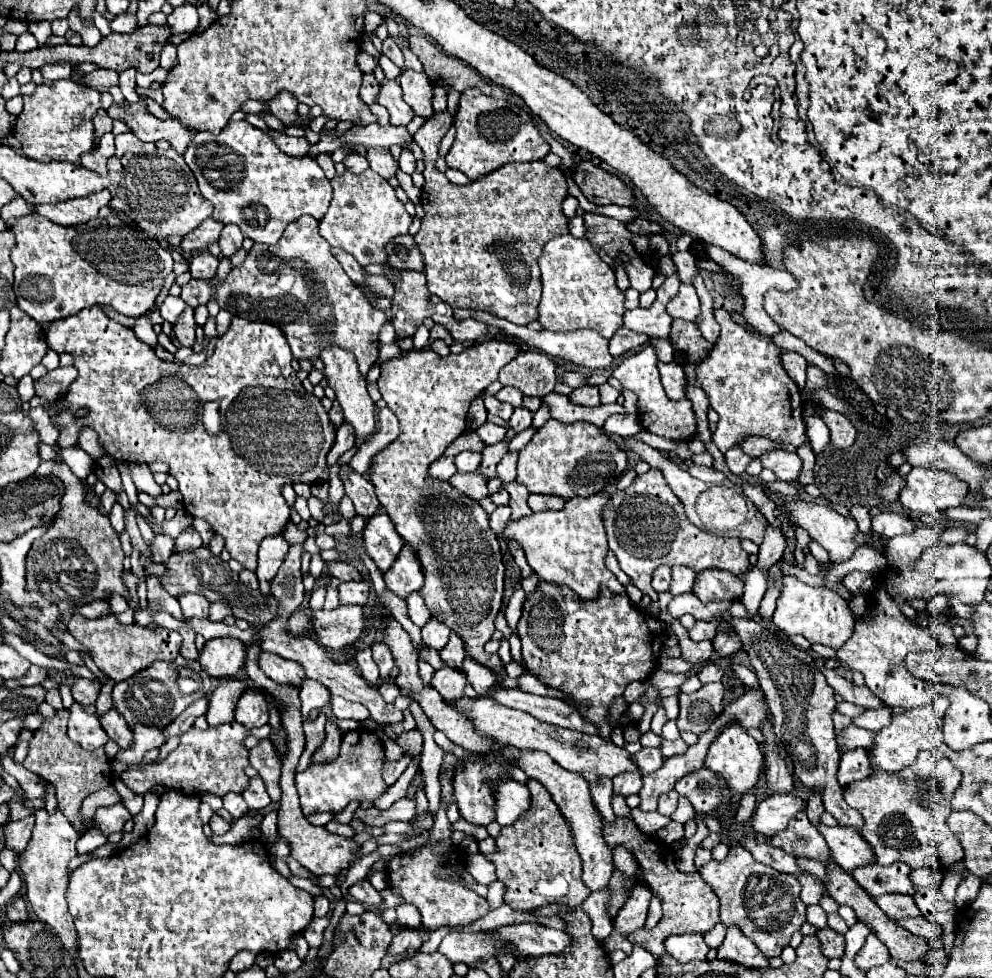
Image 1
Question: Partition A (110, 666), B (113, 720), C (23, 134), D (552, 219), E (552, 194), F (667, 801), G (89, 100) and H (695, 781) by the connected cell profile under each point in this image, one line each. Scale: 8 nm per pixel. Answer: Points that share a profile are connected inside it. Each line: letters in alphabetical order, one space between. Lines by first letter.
A
B
C G
D E
F
H

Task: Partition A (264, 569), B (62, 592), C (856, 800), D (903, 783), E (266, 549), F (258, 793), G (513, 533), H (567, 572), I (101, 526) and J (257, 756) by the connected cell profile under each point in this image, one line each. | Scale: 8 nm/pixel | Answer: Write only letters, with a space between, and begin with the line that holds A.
A E
B I
C D
F
G H
J

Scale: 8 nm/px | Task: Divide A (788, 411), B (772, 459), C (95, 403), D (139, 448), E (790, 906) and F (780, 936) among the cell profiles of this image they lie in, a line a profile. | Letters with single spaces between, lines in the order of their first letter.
A
B
C D
E F

